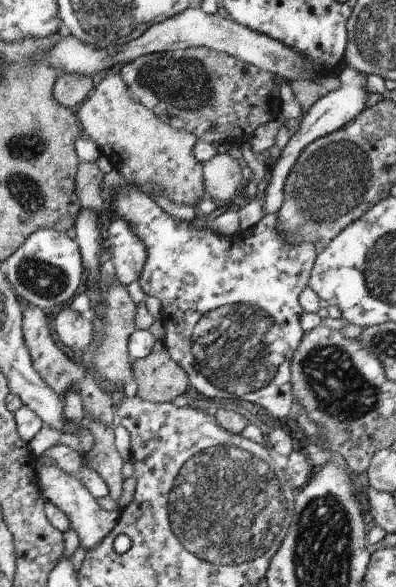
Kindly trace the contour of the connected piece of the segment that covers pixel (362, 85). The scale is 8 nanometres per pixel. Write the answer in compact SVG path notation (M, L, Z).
M346 67L338 76L340 80L340 87L332 92L328 91L326 96L318 100L308 113L302 118L302 121L297 126L296 134L292 136L288 144L284 146L280 158L274 163L269 164L268 180L269 184L264 195L264 215L277 214L282 210L286 196L286 181L291 173L291 169L295 167L295 163L300 159L304 150L307 149L308 144L315 143L317 139L324 136L331 135L332 132L340 130L347 123L351 123L360 112L369 106L370 93L366 89L367 76L358 72L351 67Z

